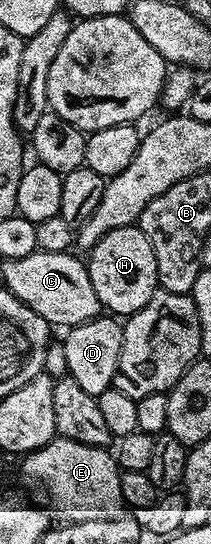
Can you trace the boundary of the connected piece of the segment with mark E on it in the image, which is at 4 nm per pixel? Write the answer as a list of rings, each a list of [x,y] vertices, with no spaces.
[[[56,436],[35,452],[24,454],[20,461],[26,483],[34,485],[59,512],[66,513],[70,522],[122,516],[122,470],[118,469],[117,458],[108,448],[91,447]]]

